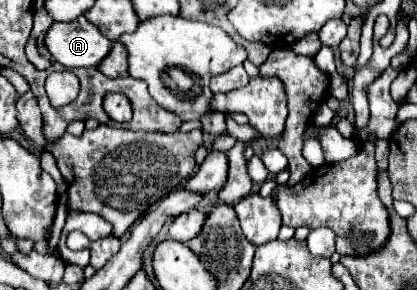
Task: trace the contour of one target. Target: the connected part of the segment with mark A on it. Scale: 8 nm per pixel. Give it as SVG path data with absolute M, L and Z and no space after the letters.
M84 17L70 23L52 23L44 43L52 57L66 67L94 67L112 47L112 41Z

